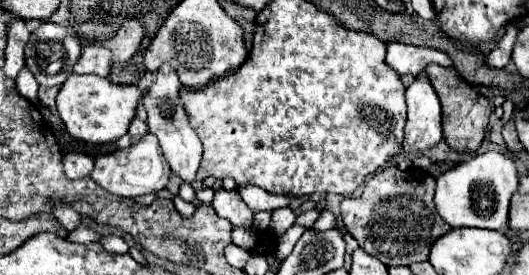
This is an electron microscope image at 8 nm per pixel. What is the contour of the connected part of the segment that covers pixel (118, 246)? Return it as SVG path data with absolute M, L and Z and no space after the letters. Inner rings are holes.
M106 236L100 239L100 243L108 254L125 254L130 249L126 241L120 236Z

